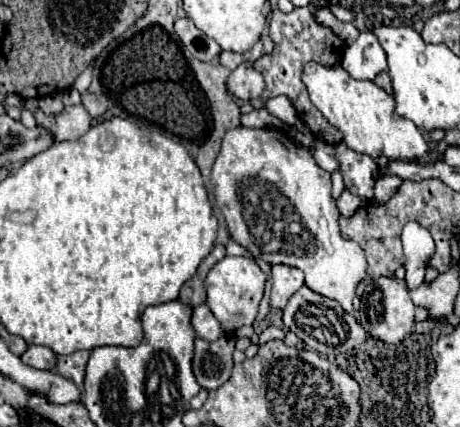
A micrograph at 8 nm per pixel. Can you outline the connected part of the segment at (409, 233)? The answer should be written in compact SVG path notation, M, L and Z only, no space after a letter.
M410 221L402 229L402 247L404 247L404 269L408 289L416 289L424 283L424 273L434 255L434 239L428 229Z

